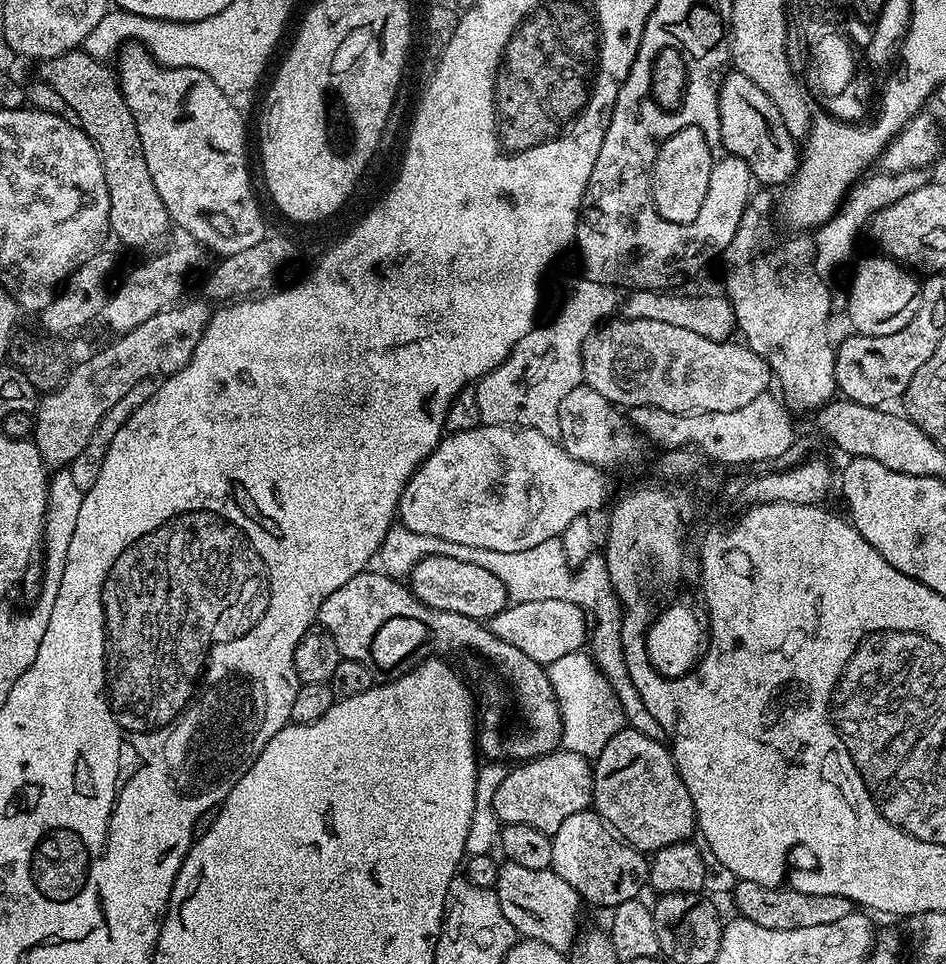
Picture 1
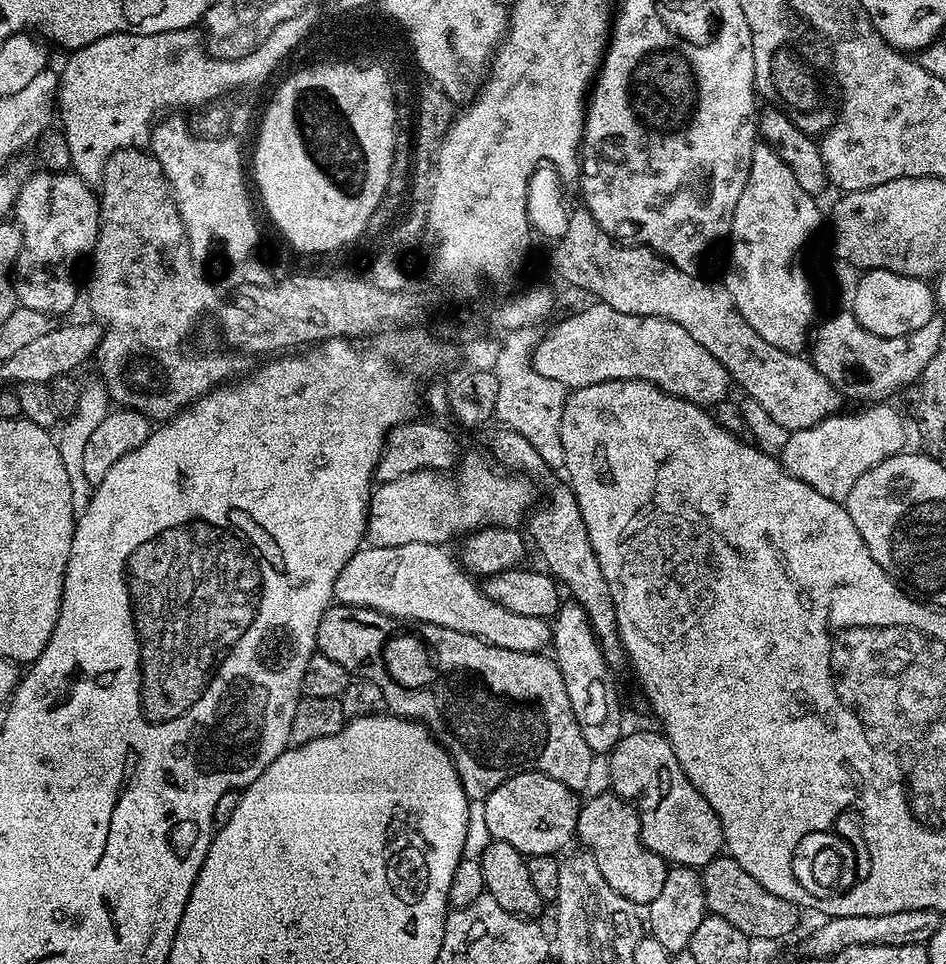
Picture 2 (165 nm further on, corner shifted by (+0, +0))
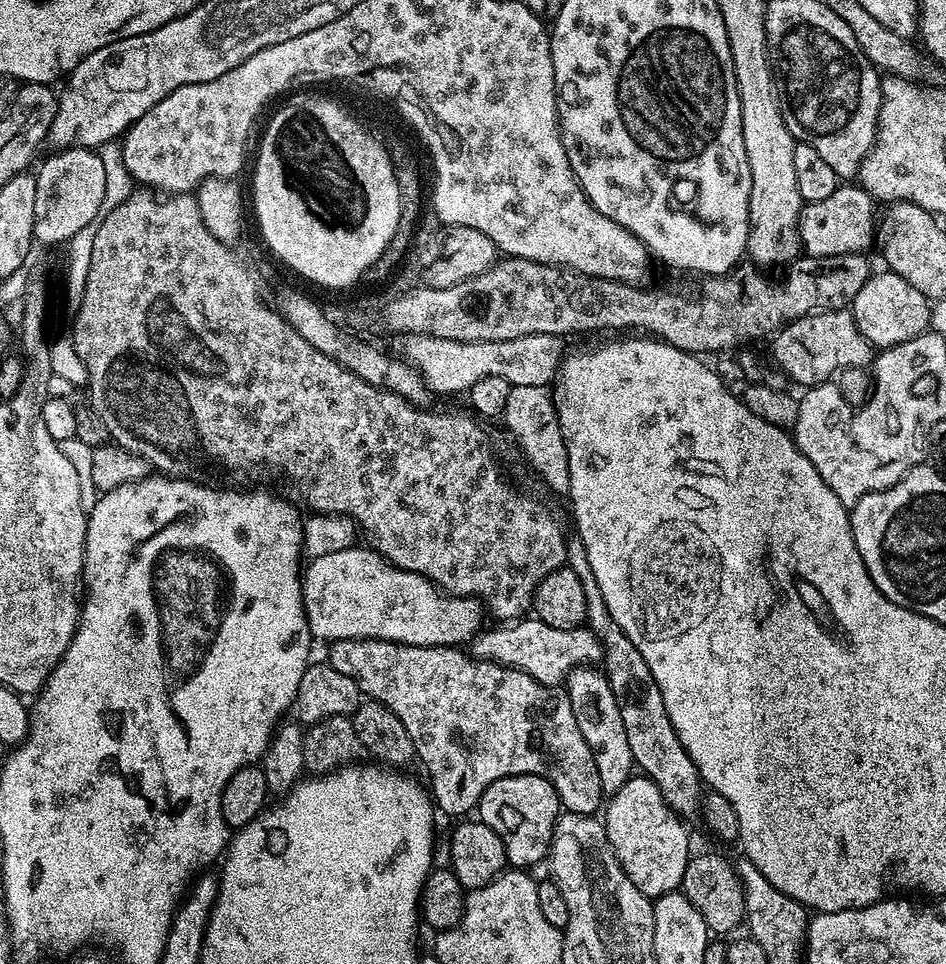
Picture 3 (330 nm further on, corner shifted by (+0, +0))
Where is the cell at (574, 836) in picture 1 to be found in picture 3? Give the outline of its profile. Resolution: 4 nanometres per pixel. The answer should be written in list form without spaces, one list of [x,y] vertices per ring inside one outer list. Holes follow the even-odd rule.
[[[634,774],[622,790],[611,793],[602,812],[602,823],[622,870],[644,896],[655,898],[683,885],[690,859],[687,823],[672,811],[649,776]]]

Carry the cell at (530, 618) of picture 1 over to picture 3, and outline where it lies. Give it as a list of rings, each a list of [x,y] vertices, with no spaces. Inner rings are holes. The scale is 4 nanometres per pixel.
[[[353,546],[309,559],[302,572],[302,599],[308,628],[317,641],[365,639],[393,640],[399,644],[435,648],[464,646],[485,627],[486,609],[479,600],[471,596],[449,596],[422,574],[394,567],[379,552],[367,546]]]

